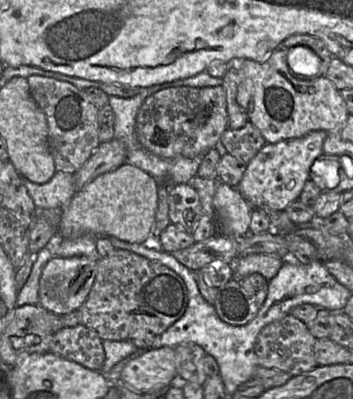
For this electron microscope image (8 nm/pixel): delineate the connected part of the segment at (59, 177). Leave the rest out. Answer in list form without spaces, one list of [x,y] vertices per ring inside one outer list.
[[[55,172],[47,183],[41,185],[23,177],[22,182],[39,210],[63,209],[76,193],[73,174],[64,172]]]

